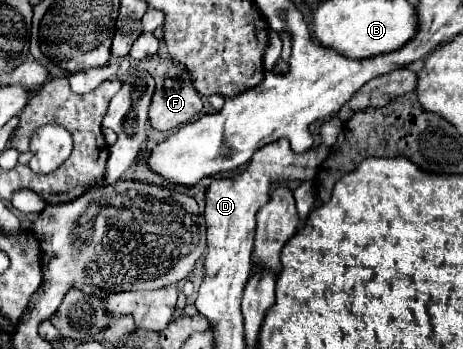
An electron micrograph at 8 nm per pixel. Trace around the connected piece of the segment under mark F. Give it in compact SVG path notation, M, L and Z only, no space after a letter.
M151 56L145 58L137 64L137 68L147 70L153 78L155 78L155 94L149 106L149 122L155 130L159 132L169 132L173 128L179 128L187 122L191 122L201 110L203 110L203 102L199 98L199 94L193 88L191 82L191 74L187 70L183 70L179 64L175 64L171 58L161 58L161 56Z

